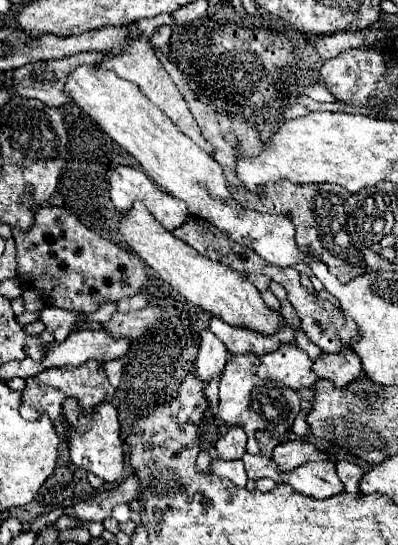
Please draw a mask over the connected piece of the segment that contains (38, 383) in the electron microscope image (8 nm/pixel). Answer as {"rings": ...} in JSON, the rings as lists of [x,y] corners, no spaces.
{"rings":[[[91,360],[85,362],[83,366],[67,366],[67,368],[51,368],[47,372],[41,372],[39,376],[27,380],[27,386],[23,390],[23,406],[21,406],[21,416],[27,420],[37,420],[41,414],[47,414],[53,420],[53,426],[57,428],[59,436],[63,438],[63,416],[61,416],[61,402],[67,396],[73,396],[79,400],[79,404],[87,410],[93,410],[97,404],[111,400],[115,394],[115,388],[107,382],[107,376],[99,368],[101,364]]]}

